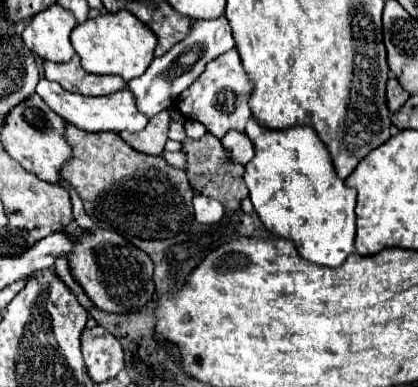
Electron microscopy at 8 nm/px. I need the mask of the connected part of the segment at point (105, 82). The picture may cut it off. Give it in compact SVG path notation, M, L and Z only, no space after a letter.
M77 54L73 56L73 60L65 64L45 62L45 78L55 80L65 90L77 92L83 96L107 96L127 86L127 82L121 76L97 76L97 74L85 72L79 64Z

